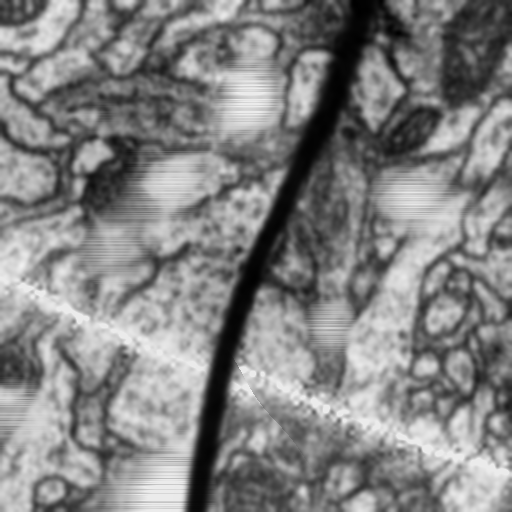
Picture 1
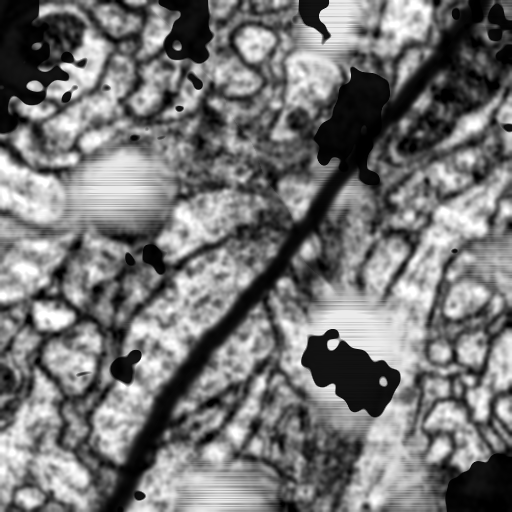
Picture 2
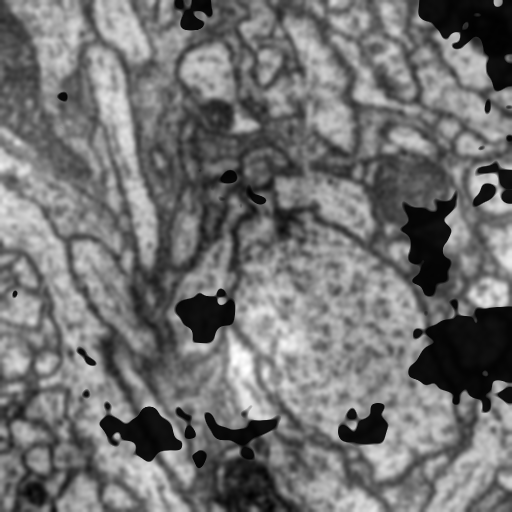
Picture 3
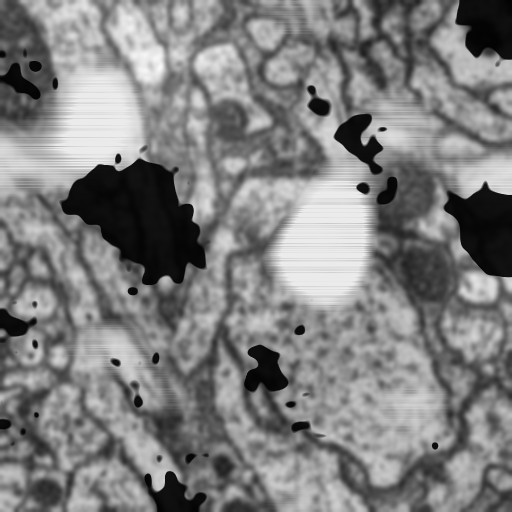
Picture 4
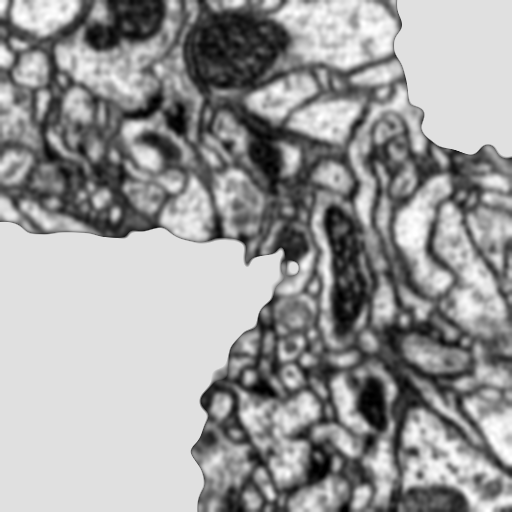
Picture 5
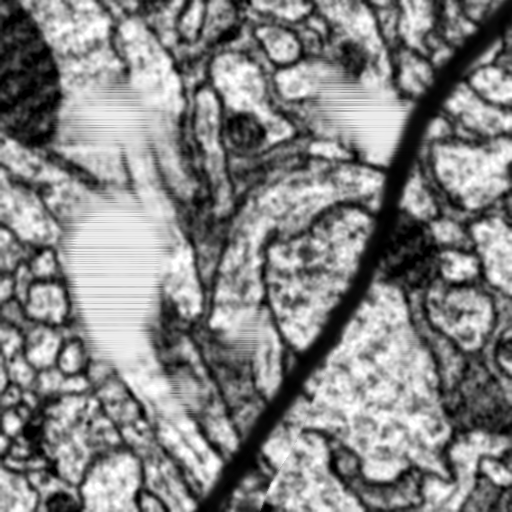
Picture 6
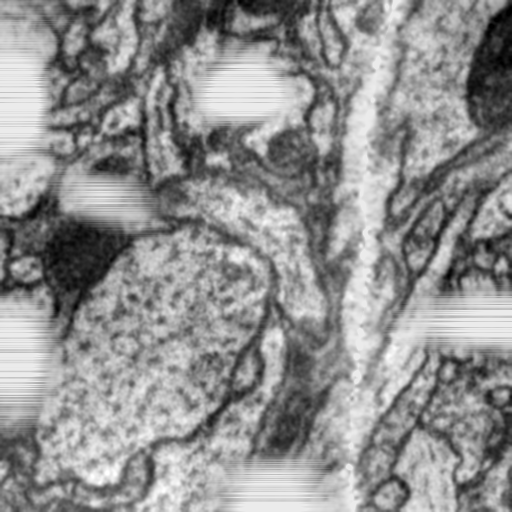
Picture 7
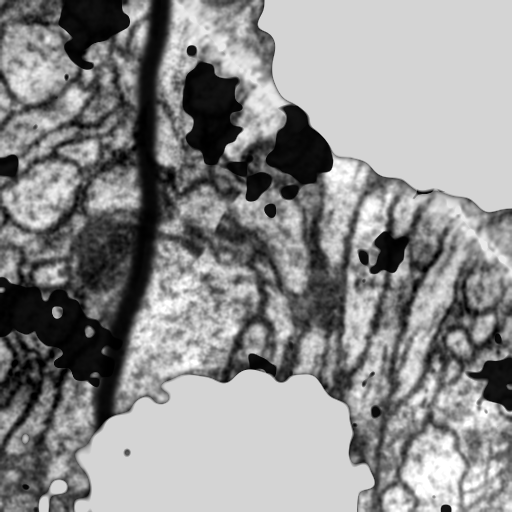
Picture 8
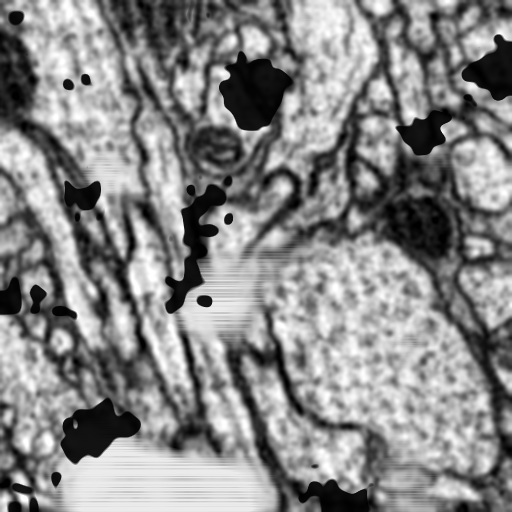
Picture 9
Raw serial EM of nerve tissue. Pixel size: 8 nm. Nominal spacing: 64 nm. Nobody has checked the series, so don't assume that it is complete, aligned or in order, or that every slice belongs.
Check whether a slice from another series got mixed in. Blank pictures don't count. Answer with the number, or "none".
5

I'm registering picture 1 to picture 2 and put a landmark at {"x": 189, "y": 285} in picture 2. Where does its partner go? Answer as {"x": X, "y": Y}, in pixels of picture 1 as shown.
{"x": 185, "y": 267}

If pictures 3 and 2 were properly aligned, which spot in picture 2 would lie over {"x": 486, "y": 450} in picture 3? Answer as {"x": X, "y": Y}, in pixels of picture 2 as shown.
{"x": 54, "y": 467}

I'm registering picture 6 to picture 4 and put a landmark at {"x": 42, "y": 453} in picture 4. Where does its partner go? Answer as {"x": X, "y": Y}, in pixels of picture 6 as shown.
{"x": 54, "y": 464}

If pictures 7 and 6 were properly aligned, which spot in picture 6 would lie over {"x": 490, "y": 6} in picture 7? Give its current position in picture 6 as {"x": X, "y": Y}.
{"x": 34, "y": 6}

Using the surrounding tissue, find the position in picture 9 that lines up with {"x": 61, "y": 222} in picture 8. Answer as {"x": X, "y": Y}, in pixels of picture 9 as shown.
{"x": 470, "y": 200}

